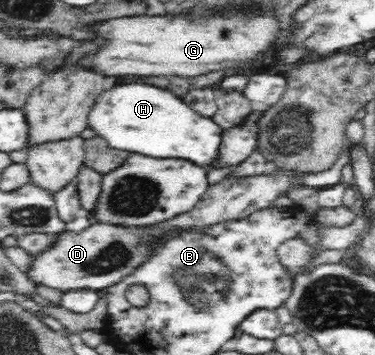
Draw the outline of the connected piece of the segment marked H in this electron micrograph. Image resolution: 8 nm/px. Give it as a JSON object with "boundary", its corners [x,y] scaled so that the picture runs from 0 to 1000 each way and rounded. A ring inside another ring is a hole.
{"boundary":[[[368,231],[277,254],[232,327],[232,352],[304,423],[405,445],[485,445],[536,470],[557,470],[576,451],[595,375],[563,332],[539,332],[459,259]]]}

